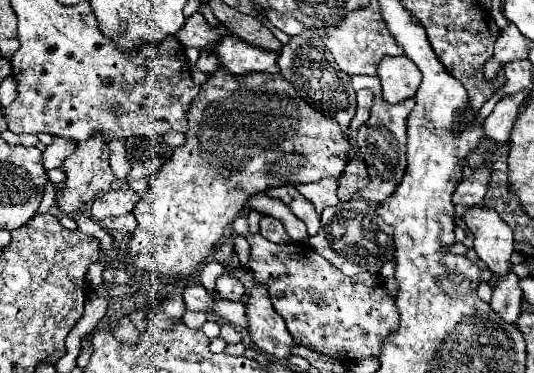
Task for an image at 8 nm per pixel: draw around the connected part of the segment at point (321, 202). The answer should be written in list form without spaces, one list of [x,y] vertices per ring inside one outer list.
[[[323,178],[317,184],[297,184],[295,188],[315,206],[315,212],[321,214],[327,206],[337,206],[337,180],[333,178]]]

